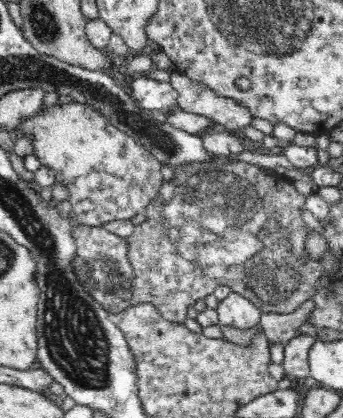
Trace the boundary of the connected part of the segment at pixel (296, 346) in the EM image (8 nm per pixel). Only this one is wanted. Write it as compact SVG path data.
M300 334L284 346L285 360L282 367L294 381L310 377L309 351L317 341L316 337Z

